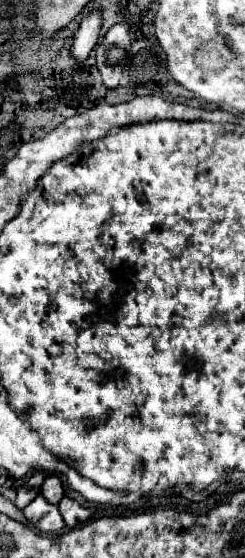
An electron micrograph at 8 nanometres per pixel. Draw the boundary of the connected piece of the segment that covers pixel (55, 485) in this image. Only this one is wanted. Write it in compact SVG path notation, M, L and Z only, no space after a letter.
M49 474L43 482L43 488L41 488L41 494L51 502L51 504L59 504L61 498L63 498L63 484L61 484L61 478L55 476L55 474Z

